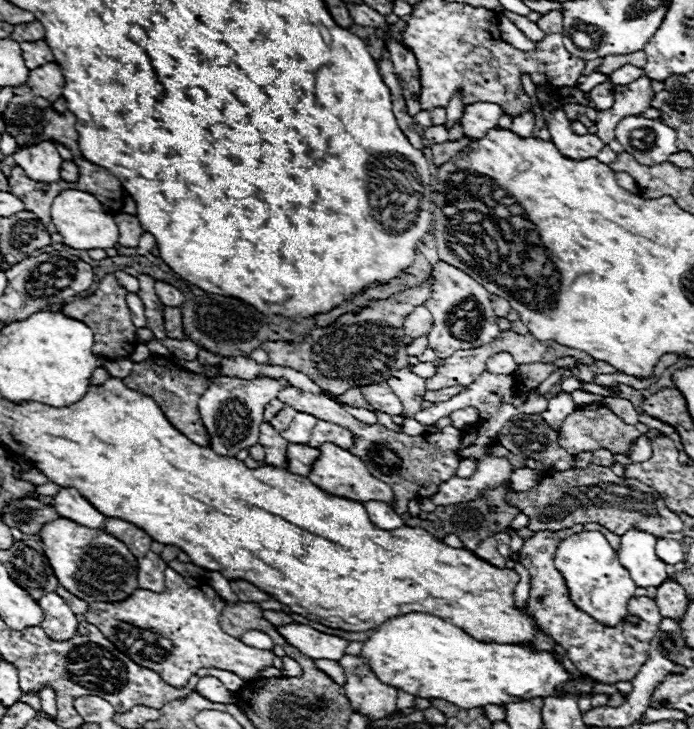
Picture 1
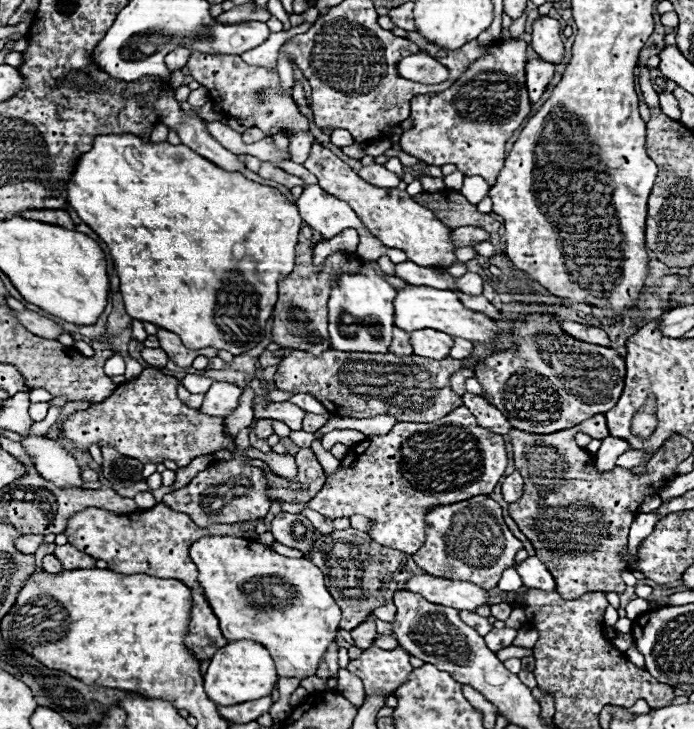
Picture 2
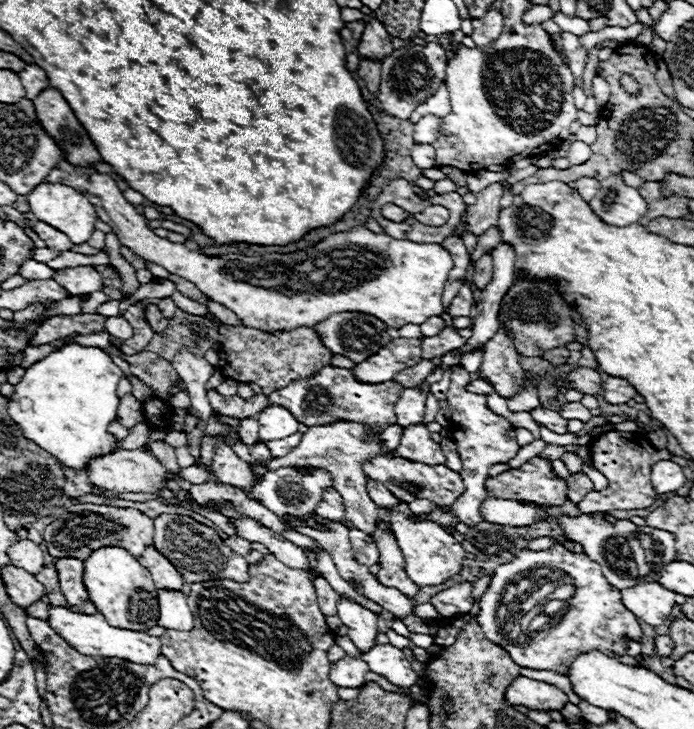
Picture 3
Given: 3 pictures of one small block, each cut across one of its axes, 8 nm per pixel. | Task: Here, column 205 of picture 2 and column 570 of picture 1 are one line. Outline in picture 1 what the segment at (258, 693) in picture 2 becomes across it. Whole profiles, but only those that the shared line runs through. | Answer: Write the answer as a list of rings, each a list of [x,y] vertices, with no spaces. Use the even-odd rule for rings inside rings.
[[[406,614],[384,622],[362,644],[360,656],[372,666],[372,672],[388,686],[396,686],[416,698],[440,698],[460,708],[486,704],[506,704],[526,698],[546,698],[556,686],[568,684],[576,694],[592,692],[594,682],[582,678],[576,682],[552,654],[534,652],[522,644],[478,642],[464,630],[432,614]]]

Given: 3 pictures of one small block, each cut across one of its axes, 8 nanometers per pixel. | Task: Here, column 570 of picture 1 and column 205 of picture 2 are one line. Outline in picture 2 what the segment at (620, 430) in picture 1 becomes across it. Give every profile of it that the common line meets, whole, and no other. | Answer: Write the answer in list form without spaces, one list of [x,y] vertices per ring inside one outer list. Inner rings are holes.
[[[144,368],[138,378],[120,384],[108,400],[84,412],[70,414],[64,420],[62,432],[84,450],[88,450],[90,444],[112,446],[142,464],[174,460],[180,468],[188,466],[188,462],[200,454],[236,450],[234,440],[224,432],[224,418],[212,418],[200,414],[200,410],[188,408],[176,394],[176,382],[176,378],[162,374],[160,368]]]

